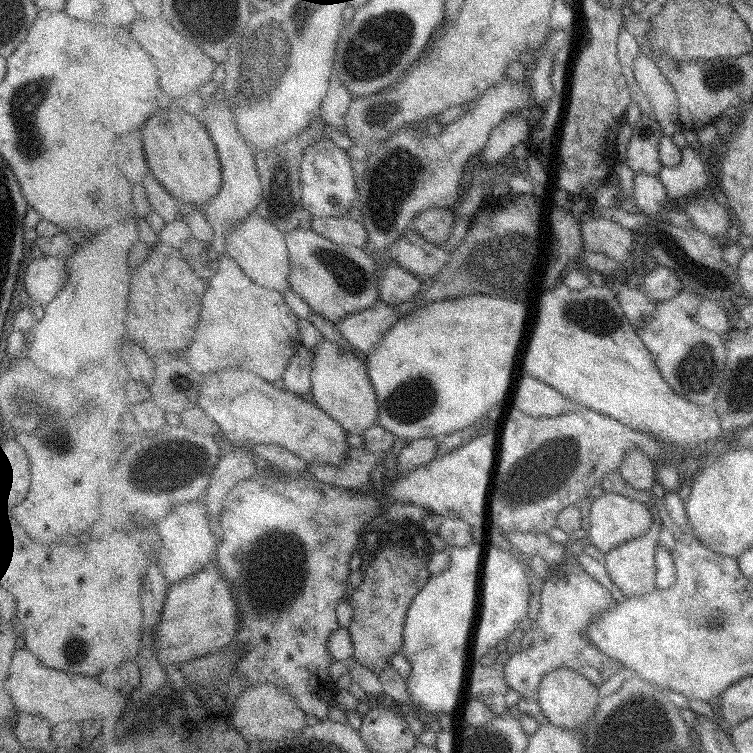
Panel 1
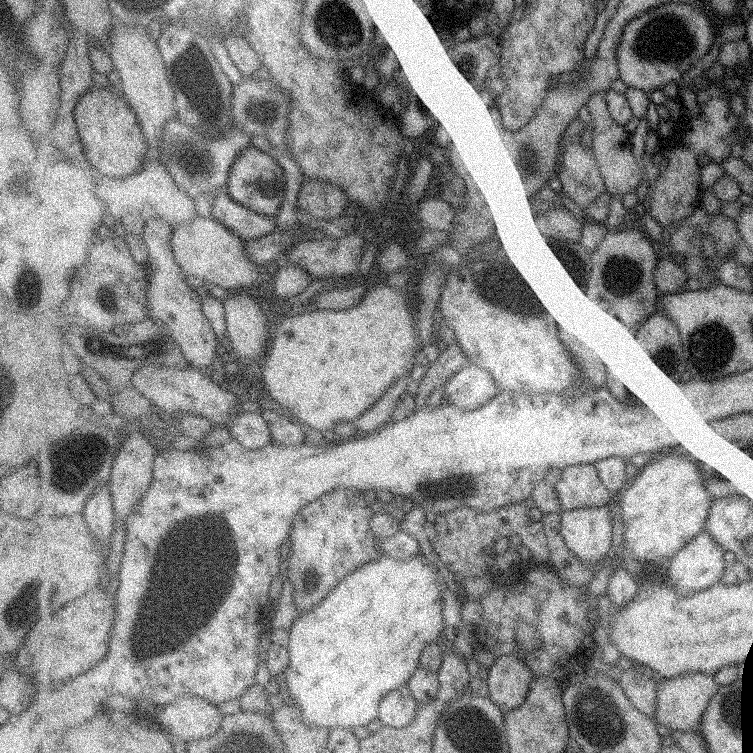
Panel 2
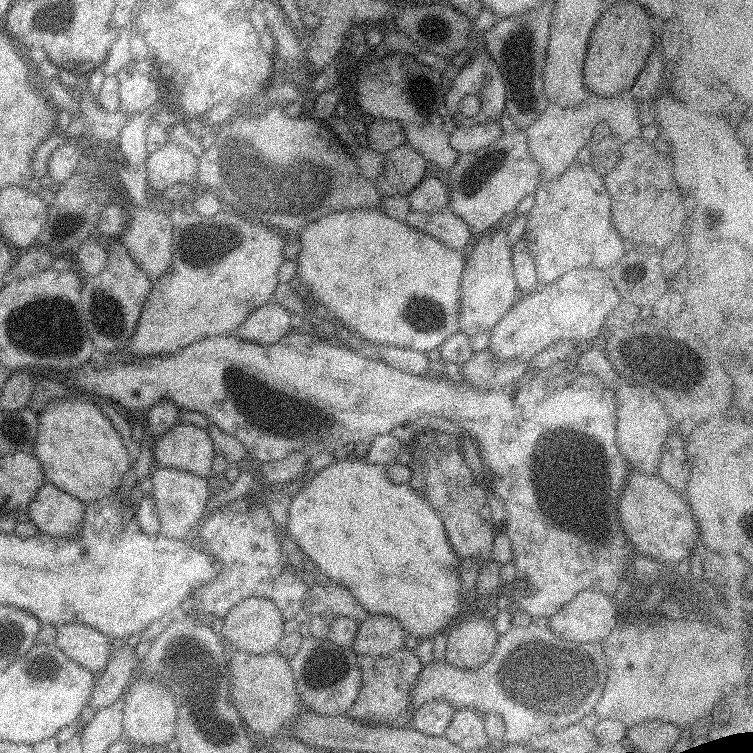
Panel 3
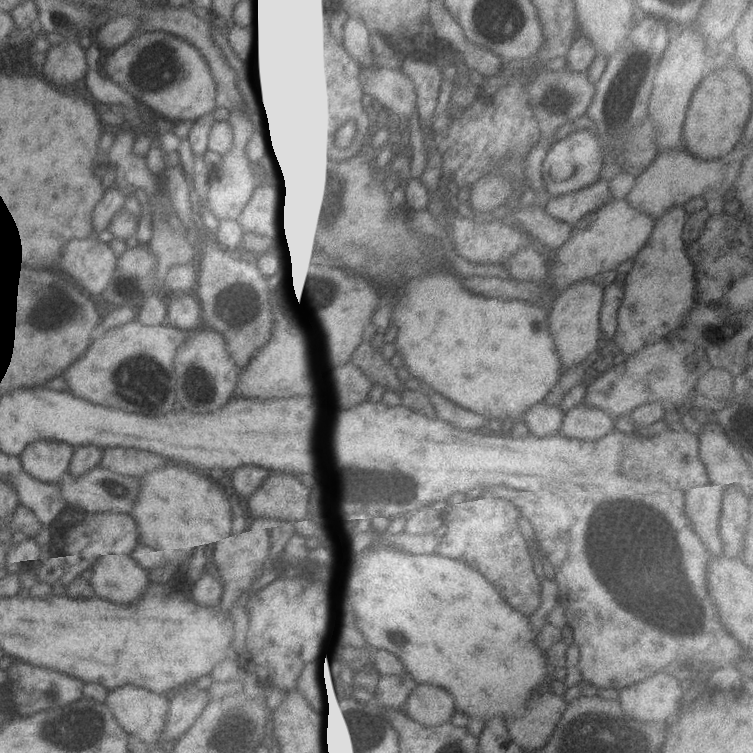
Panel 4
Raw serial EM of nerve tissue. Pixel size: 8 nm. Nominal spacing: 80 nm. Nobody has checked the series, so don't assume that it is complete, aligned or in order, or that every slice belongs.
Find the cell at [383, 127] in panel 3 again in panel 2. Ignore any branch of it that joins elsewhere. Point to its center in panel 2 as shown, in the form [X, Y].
[320, 200]

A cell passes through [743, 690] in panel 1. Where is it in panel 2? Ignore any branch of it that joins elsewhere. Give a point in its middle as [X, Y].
[681, 703]

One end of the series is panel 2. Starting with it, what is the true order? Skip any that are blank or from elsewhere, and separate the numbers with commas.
2, 4, 3, 1

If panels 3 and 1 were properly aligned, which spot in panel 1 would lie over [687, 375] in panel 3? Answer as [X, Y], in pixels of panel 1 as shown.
[135, 484]

